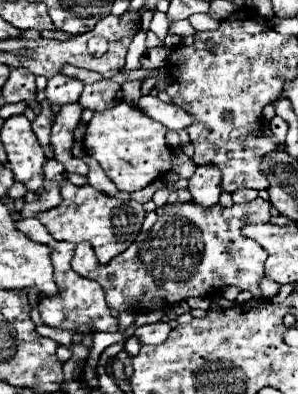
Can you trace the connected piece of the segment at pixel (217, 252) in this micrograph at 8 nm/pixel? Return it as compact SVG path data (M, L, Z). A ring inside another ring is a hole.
M254 199L250 203L242 205L232 205L232 207L198 207L196 203L176 203L176 205L164 205L152 213L146 215L142 233L138 239L122 253L110 267L102 267L94 255L94 249L90 243L78 243L76 253L72 259L72 269L96 283L106 293L106 303L110 309L116 311L130 311L130 313L142 313L148 309L166 309L178 301L186 301L188 297L212 297L222 293L226 287L236 285L244 291L250 291L256 299L262 297L258 283L264 277L264 261L266 261L266 251L254 243L252 239L242 237L240 229L244 223L268 223L270 221L270 203L264 199Z

